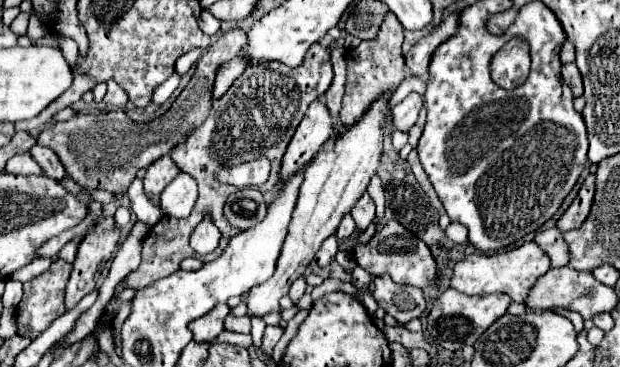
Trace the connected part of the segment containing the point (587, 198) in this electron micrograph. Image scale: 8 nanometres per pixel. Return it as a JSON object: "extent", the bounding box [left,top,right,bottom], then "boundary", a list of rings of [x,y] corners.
{"extent":[556,175,596,231],"boundary":[[[588,175],[578,197],[574,199],[574,203],[568,207],[568,211],[558,219],[556,227],[560,231],[570,231],[570,229],[578,229],[584,219],[588,217],[590,209],[592,209],[592,203],[594,203],[594,193],[596,193],[596,175]]]}

